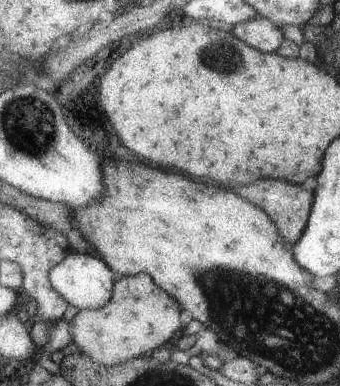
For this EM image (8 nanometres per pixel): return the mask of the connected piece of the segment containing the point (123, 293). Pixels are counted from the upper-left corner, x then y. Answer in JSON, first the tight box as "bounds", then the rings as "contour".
{"bounds":[72,271,186,365],"contour":[[[142,271],[133,276],[123,275],[118,277],[113,300],[105,308],[79,310],[72,319],[73,342],[102,365],[123,364],[173,344],[183,331],[186,312],[178,298],[162,289],[152,274]]]}

